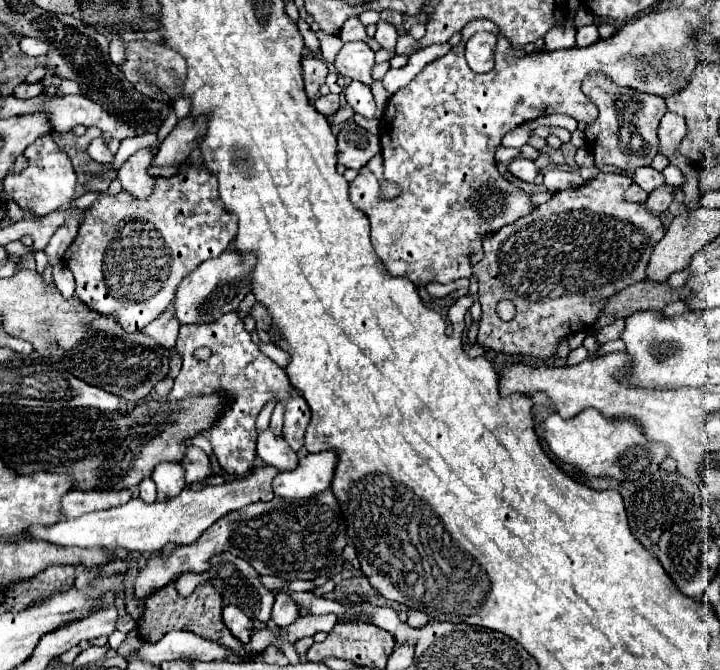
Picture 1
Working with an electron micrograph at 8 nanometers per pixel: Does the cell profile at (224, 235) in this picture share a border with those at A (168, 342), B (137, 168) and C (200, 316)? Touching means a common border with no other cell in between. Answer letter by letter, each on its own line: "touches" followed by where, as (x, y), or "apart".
A: touches (154, 319)
B: touches (139, 198)
C: touches (194, 269)

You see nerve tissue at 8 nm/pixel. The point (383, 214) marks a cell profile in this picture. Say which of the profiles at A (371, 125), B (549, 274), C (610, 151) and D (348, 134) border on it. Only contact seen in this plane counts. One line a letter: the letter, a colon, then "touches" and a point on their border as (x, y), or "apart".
A: touches (379, 127)
B: touches (505, 225)
C: touches (617, 85)
D: touches (380, 143)

